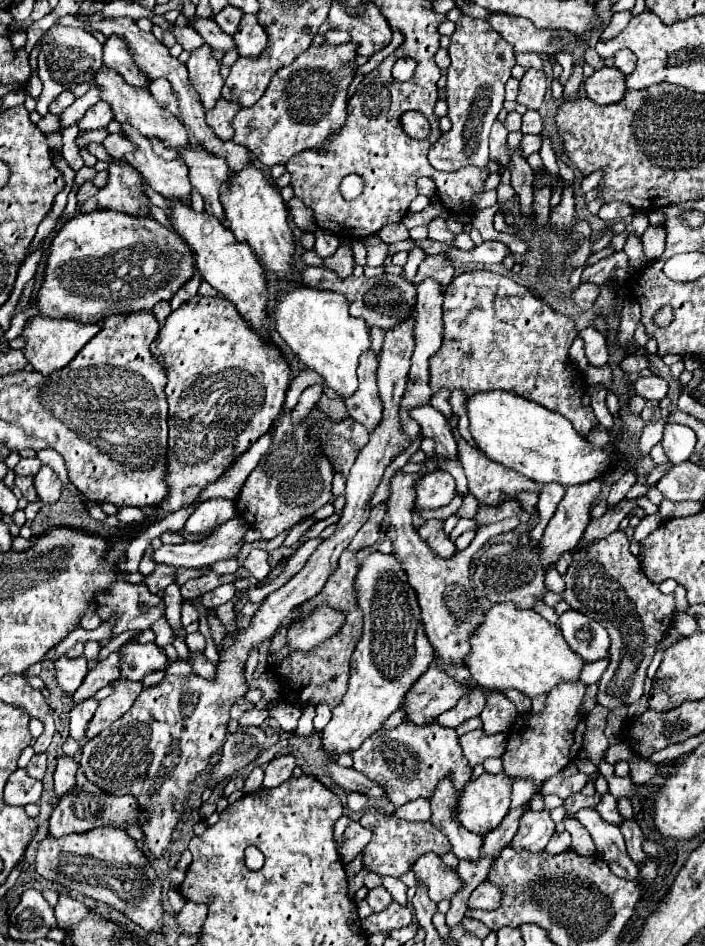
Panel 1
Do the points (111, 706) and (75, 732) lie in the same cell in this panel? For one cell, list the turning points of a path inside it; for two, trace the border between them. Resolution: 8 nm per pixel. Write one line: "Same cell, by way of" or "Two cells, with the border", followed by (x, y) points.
Two cells, with the border (85, 742), (84, 737), (87, 726), (89, 725), (90, 719), (92, 719), (92, 717), (94, 716), (94, 713), (98, 708), (99, 702)

